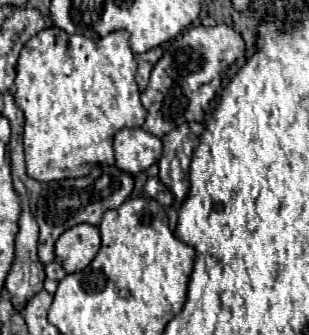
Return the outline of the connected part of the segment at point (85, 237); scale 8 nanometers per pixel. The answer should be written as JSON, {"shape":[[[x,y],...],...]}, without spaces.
{"shape":[[[77,224],[59,236],[55,244],[55,260],[63,266],[67,274],[79,272],[95,258],[99,246],[99,228],[93,224]]]}

